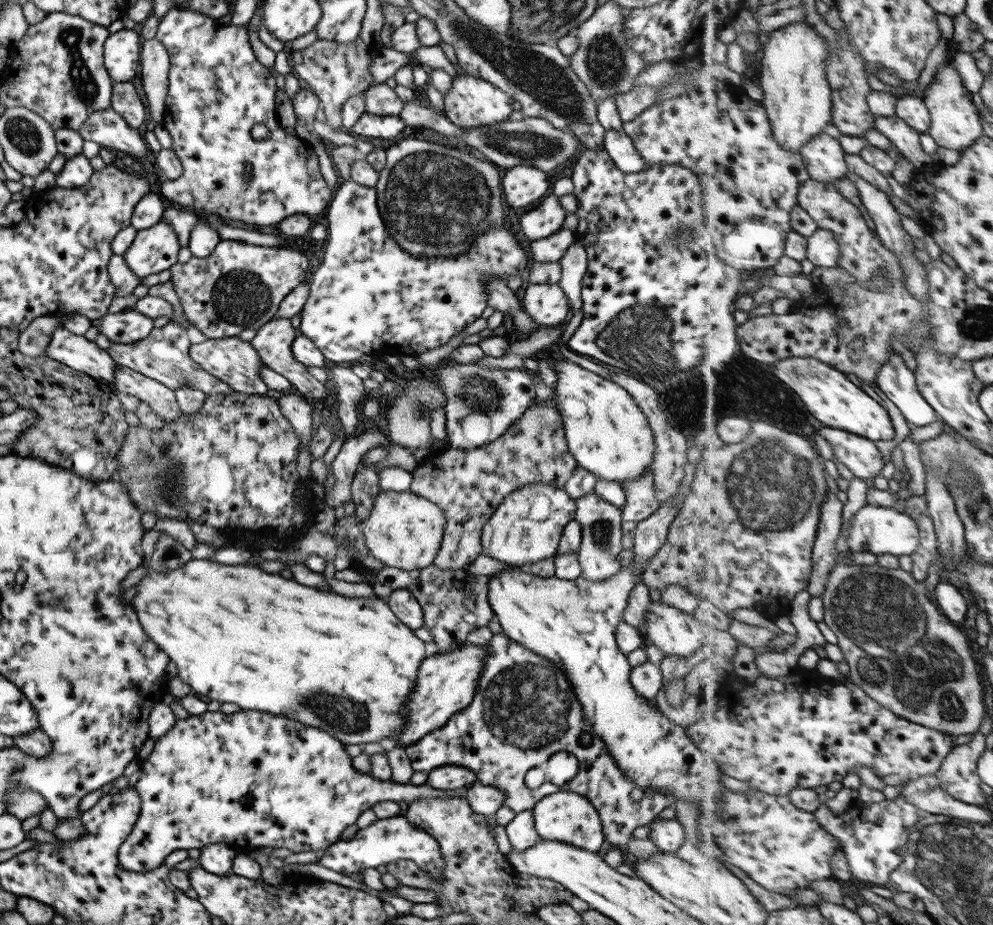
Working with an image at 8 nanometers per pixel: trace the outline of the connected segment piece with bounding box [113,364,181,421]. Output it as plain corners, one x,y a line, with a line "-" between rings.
118,364
114,371
113,389
136,396
138,400
148,403
148,406
162,417
162,420
174,421
181,414
177,403
175,390
150,378
140,372

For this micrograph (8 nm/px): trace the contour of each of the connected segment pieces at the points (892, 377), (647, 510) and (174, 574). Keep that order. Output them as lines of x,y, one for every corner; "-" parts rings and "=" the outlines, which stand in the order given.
894,352
890,356
890,362
880,370
877,384
912,424
928,426
940,420
939,412
921,393
917,372
908,368
901,354
=
650,469
621,485
626,498
626,504
621,508
622,521
639,523
660,508
661,503
656,499
653,472
=
192,559
182,567
168,572
158,572
148,565
147,567
146,575
136,585
138,589
131,604
146,636
168,654
168,658
178,669
177,677
191,689
192,693
210,702
234,703
244,711
281,715
306,726
320,728
344,745
364,746
366,743
385,745
402,731
405,722
405,699
417,680
418,667
426,657
426,643
420,640
380,598
376,596
349,598
333,590
310,588
293,578
286,579
278,573
268,573
250,564
226,565
210,559

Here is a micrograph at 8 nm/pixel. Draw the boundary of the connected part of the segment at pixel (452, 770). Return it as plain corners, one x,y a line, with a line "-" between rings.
444,765
432,769
425,784
435,789
452,791
471,787
476,781
474,771
463,766

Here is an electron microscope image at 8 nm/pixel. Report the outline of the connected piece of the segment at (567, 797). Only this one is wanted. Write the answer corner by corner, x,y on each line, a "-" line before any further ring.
558,791
542,797
532,808
535,829
542,840
560,840
588,852
598,852
604,844
603,826
597,811
585,796
570,791

